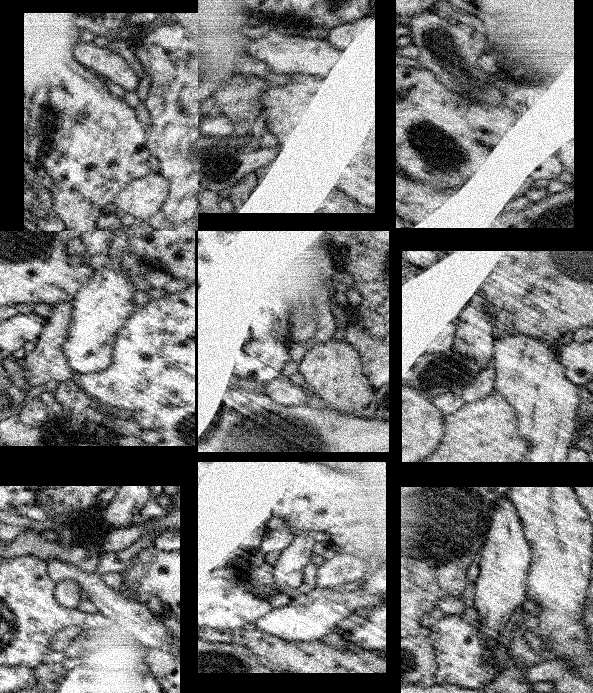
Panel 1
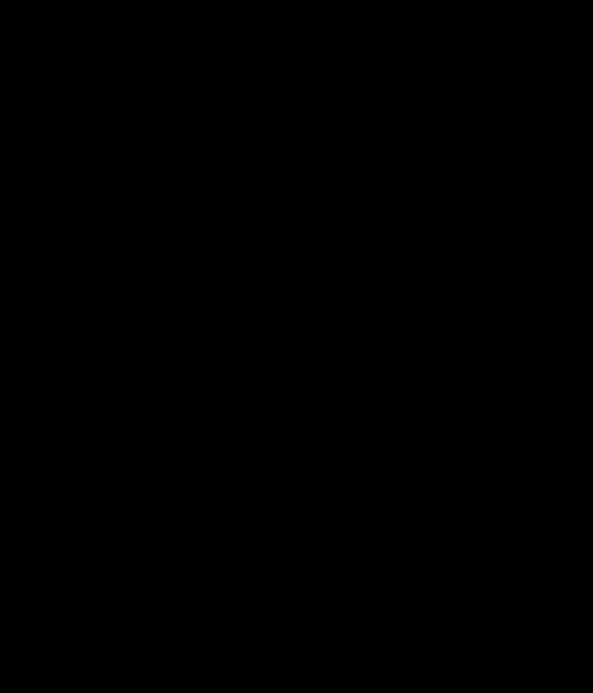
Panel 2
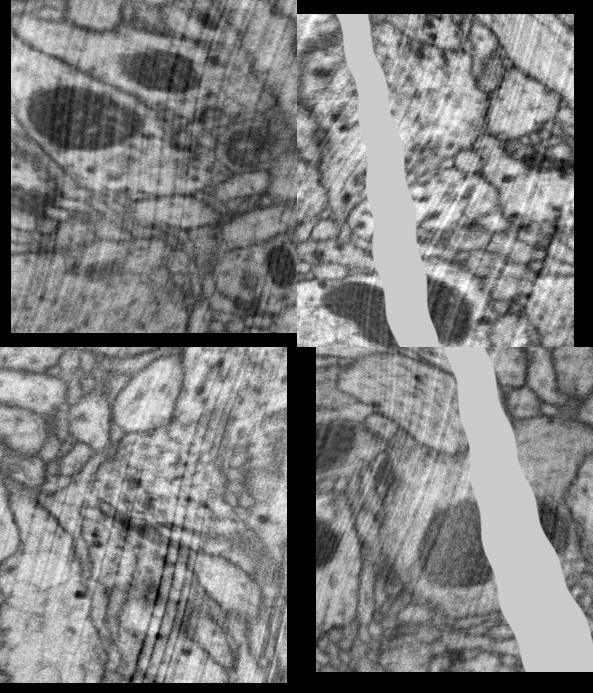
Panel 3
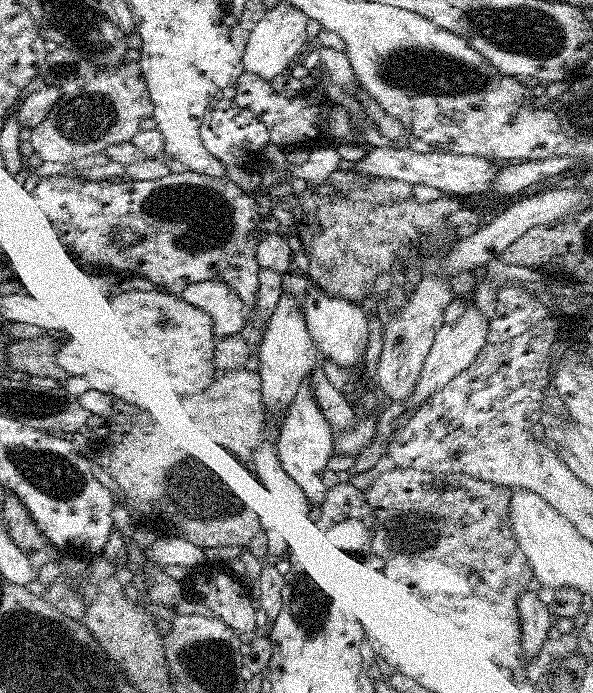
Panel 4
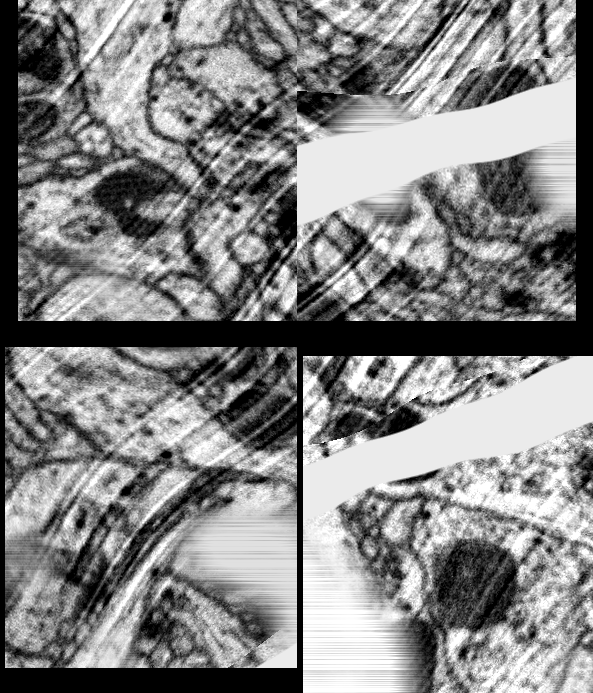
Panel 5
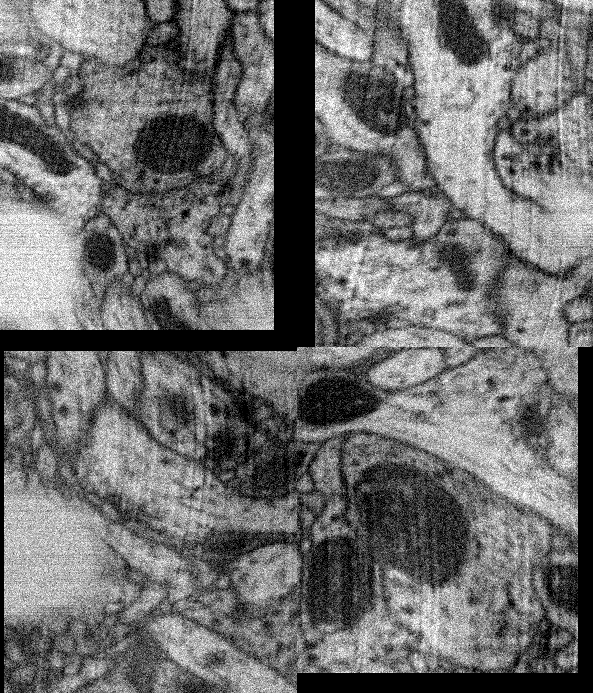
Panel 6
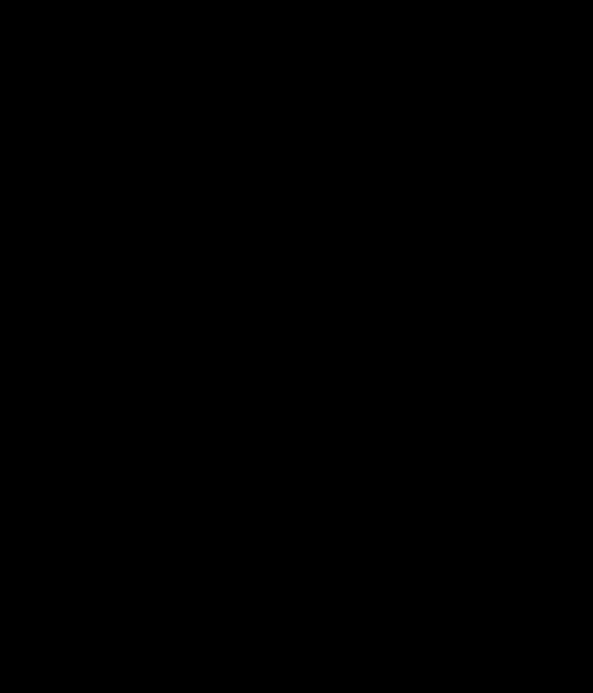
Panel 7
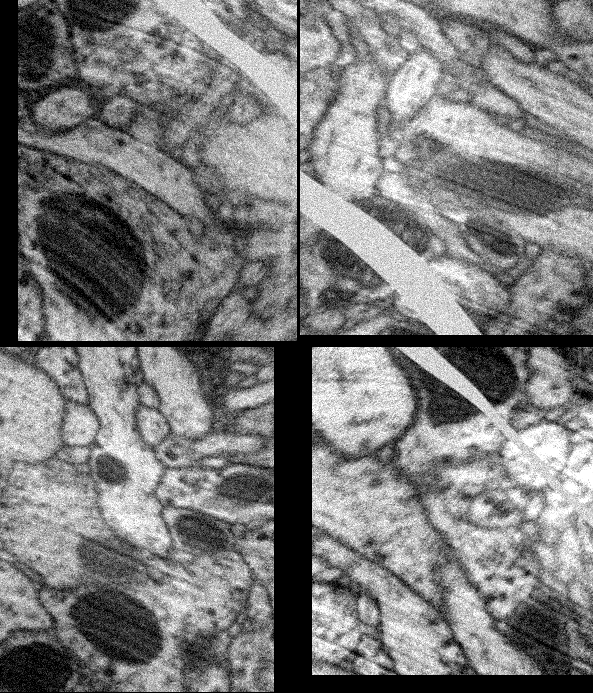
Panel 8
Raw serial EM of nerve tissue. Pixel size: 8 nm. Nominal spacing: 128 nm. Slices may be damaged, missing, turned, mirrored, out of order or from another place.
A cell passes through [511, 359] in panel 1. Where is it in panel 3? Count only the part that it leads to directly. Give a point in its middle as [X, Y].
[52, 650]

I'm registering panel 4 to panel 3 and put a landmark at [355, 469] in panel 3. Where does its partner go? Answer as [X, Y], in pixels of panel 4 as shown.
[84, 430]

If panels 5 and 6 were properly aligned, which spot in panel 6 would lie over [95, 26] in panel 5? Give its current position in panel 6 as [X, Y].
[437, 73]

